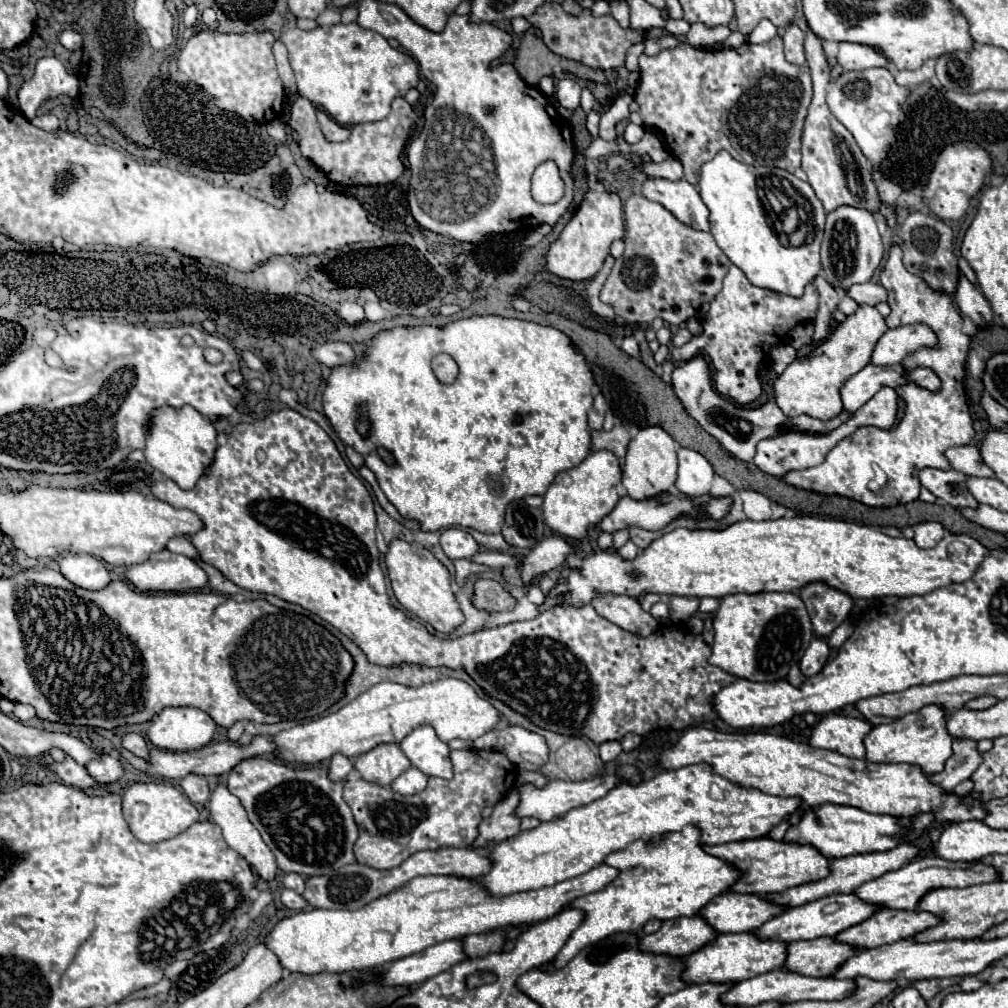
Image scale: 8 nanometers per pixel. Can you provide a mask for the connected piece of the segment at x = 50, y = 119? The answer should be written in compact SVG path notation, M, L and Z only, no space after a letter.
M46 113L46 115L38 115L32 119L32 123L44 131L56 131L58 129L58 117L54 117L52 113Z

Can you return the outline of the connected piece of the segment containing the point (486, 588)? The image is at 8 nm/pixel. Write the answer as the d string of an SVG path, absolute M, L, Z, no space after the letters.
M480 579L480 581L476 581L474 605L478 609L486 609L490 613L496 613L496 611L514 609L516 601L500 587L500 583L490 581L490 579Z

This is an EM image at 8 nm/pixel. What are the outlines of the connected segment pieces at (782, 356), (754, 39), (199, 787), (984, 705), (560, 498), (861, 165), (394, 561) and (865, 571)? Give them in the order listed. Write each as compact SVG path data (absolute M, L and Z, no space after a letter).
M776 345L770 351L770 359L772 359L772 367L780 375L786 369L786 365L790 365L796 359L796 351L792 345Z
M762 19L762 21L756 25L756 29L748 35L748 41L750 41L750 43L766 43L766 41L770 41L774 35L778 35L776 25L772 25L768 19Z
M186 775L180 781L180 787L188 795L188 799L192 803L196 803L196 805L198 803L204 805L210 799L210 787L208 787L208 783L206 783L206 779L202 775Z
M986 695L986 697L972 699L970 703L966 703L966 707L968 707L968 709L988 709L988 707L992 707L992 705L996 705L996 703L998 703L998 699Z
M594 451L590 453L578 467L564 471L554 479L544 495L544 521L546 525L560 537L582 541L588 537L588 531L596 527L618 503L616 485L622 479L622 471L618 459L610 451Z
M808 31L804 47L806 47L806 63L810 67L812 83L814 83L814 95L808 107L808 115L806 115L804 131L800 139L802 169L808 175L808 183L812 185L816 197L822 201L826 211L832 211L840 205L852 205L852 207L866 207L868 211L876 213L880 205L880 197L870 175L870 163L862 155L852 133L830 113L826 105L826 87L830 81L830 69L824 57L822 41L812 31Z
M390 543L386 567L394 595L404 605L404 609L430 623L438 633L452 633L464 623L464 615L450 587L450 573L426 547L418 543Z
M798 515L794 519L772 519L772 521L740 521L740 523L734 523L730 525L728 529L724 531L706 531L706 529L696 529L696 531L688 531L688 529L674 529L666 535L662 535L660 539L656 539L650 547L646 547L634 561L624 561L616 551L600 551L600 553L594 553L586 559L580 561L580 567L576 571L570 573L568 577L568 583L558 583L558 587L546 597L546 603L540 605L540 611L546 611L550 607L556 607L560 603L564 605L586 605L592 601L592 597L596 593L616 593L616 595L628 595L628 597L640 597L644 593L672 593L672 595L688 595L688 597L724 597L724 595L730 595L730 593L762 593L762 591L798 591L802 589L806 583L812 583L812 581L824 581L828 583L830 587L838 589L838 591L844 591L848 593L850 597L866 597L866 599L872 599L872 597L886 597L886 595L894 595L894 597L912 597L912 595L926 595L930 593L932 589L938 589L938 587L946 587L950 583L964 583L968 581L978 565L982 563L982 559L990 555L990 551L976 539L972 539L970 535L954 535L954 533L946 533L944 539L932 547L932 549L920 549L914 539L906 539L906 537L888 537L868 525L856 525L856 523L848 523L848 521L838 521L838 519L818 519L818 517L810 517L810 515Z

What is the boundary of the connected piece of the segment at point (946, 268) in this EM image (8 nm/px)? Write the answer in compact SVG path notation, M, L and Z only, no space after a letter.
M910 213L900 227L900 247L904 251L904 267L910 273L922 277L934 289L944 289L946 293L956 291L958 261L952 251L952 229L942 219L924 213Z

